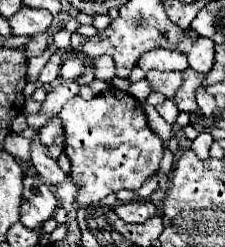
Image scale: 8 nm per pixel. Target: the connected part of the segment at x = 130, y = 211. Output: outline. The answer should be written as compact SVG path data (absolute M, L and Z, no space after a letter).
M134 200L134 202L126 202L126 204L118 204L114 206L114 212L130 224L140 224L144 220L148 220L150 216L156 214L156 206L150 200Z

